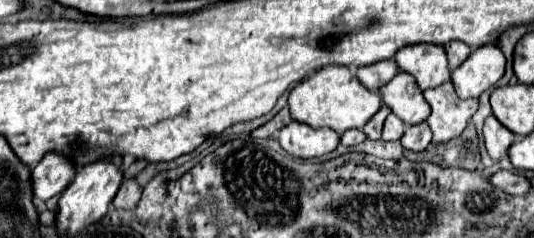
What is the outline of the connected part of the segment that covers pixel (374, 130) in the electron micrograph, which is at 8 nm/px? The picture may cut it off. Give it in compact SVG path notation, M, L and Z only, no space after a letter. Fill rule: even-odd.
M382 105L380 111L364 125L364 133L366 133L368 139L380 139L380 135L382 135L382 123L384 123L388 113L390 113L390 109L386 105Z

